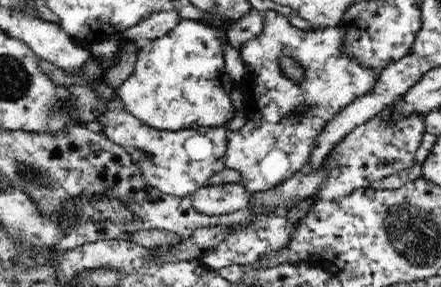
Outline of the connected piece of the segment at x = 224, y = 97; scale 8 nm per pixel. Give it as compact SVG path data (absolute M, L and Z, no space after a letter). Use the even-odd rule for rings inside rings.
M185 19L162 37L141 42L133 74L116 89L123 107L150 128L165 132L227 125L236 112L231 92L237 85L224 69L227 45L225 32Z

